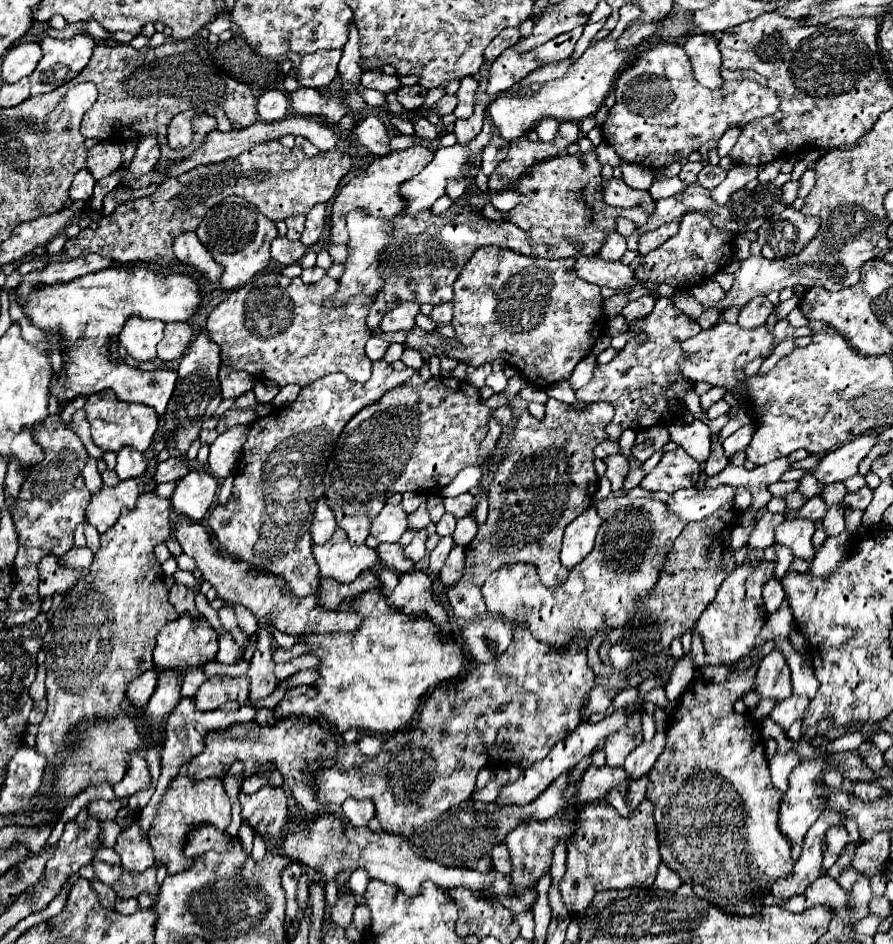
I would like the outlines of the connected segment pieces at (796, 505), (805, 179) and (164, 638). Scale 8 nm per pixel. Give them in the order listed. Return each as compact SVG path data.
M794 491L794 493L786 495L784 499L786 499L786 503L788 503L788 515L786 515L786 517L788 517L788 519L794 519L794 513L804 505L804 501L806 501L806 499L804 499L798 491Z
M808 169L802 177L800 177L800 189L798 189L798 197L806 197L808 193L810 193L810 189L812 189L812 185L814 185L814 169Z
M190 613L180 615L170 625L162 627L162 633L158 633L158 643L154 647L154 667L158 671L164 669L176 669L176 671L188 671L194 667L204 667L208 661L212 661L218 653L218 631L208 625L206 619L194 621Z

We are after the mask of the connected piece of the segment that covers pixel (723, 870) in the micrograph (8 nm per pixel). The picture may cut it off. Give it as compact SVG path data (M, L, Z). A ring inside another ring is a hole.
M756 655L754 665L746 667L744 671L738 671L736 667L732 667L728 679L722 681L722 683L712 683L712 681L706 681L706 679L694 679L688 685L688 689L680 695L680 699L678 699L678 703L676 703L670 719L668 719L666 749L658 757L656 767L652 767L652 771L648 773L648 793L646 793L648 801L654 803L654 817L656 817L656 831L658 831L662 861L674 873L678 873L684 883L690 881L690 885L692 885L692 889L698 897L706 899L708 903L716 905L718 909L722 909L726 913L736 913L736 915L760 913L760 889L764 889L766 885L772 885L776 879L782 879L782 877L790 875L792 867L794 867L794 861L790 857L790 841L786 841L786 837L778 829L778 809L780 809L782 791L778 791L770 781L770 769L768 769L768 759L766 759L766 751L764 751L764 739L762 739L762 733L760 733L760 725L748 713L736 713L734 711L734 701L738 697L742 697L744 693L748 693L750 689L754 689L754 669L756 669L760 659L762 659L762 655Z

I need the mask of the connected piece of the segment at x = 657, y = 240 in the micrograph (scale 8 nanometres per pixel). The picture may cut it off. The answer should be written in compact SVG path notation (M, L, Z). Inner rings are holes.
M676 221L664 223L660 229L640 235L640 241L638 241L638 253L650 253L650 251L658 249L664 241L668 241L672 235L678 233L678 225L680 225L680 223L676 223Z

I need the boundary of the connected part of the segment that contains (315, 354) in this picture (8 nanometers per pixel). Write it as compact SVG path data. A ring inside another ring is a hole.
M262 273L254 281L246 283L238 291L232 293L226 301L222 301L216 311L208 315L208 331L212 341L222 347L222 361L238 371L248 371L252 377L264 377L274 381L280 387L296 383L300 387L330 375L344 373L348 381L364 383L370 379L370 359L364 353L364 345L370 339L370 329L366 325L368 311L372 307L370 297L358 295L352 297L346 305L328 309L322 301L334 295L338 289L338 281L324 277L314 285L302 283L302 279L290 279L282 273Z

